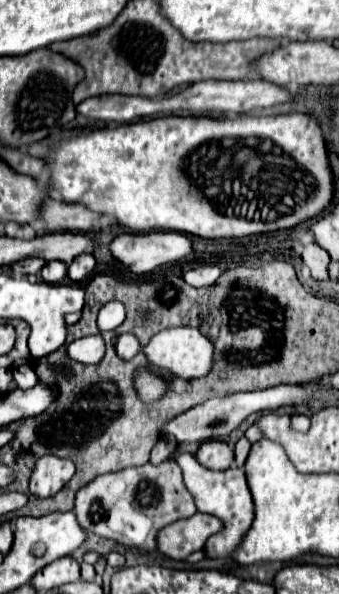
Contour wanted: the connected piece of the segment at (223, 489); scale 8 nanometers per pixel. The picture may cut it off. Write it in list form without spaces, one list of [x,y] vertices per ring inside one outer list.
[[[189,453],[177,455],[175,461],[183,469],[185,487],[193,495],[197,509],[201,513],[211,513],[215,517],[221,517],[225,521],[225,529],[207,540],[204,548],[206,557],[221,558],[224,556],[224,552],[228,552],[227,555],[230,556],[239,546],[245,531],[253,523],[253,499],[251,499],[251,493],[249,493],[249,487],[247,487],[245,471],[239,469],[239,467],[231,467],[231,469],[225,469],[225,471],[211,471],[211,469],[201,467],[197,463],[197,459]]]

